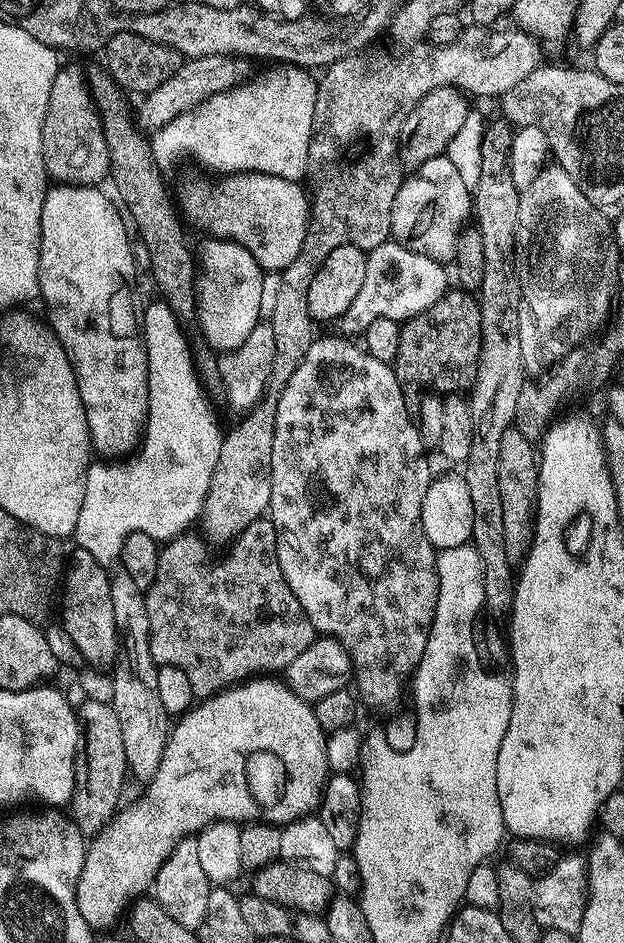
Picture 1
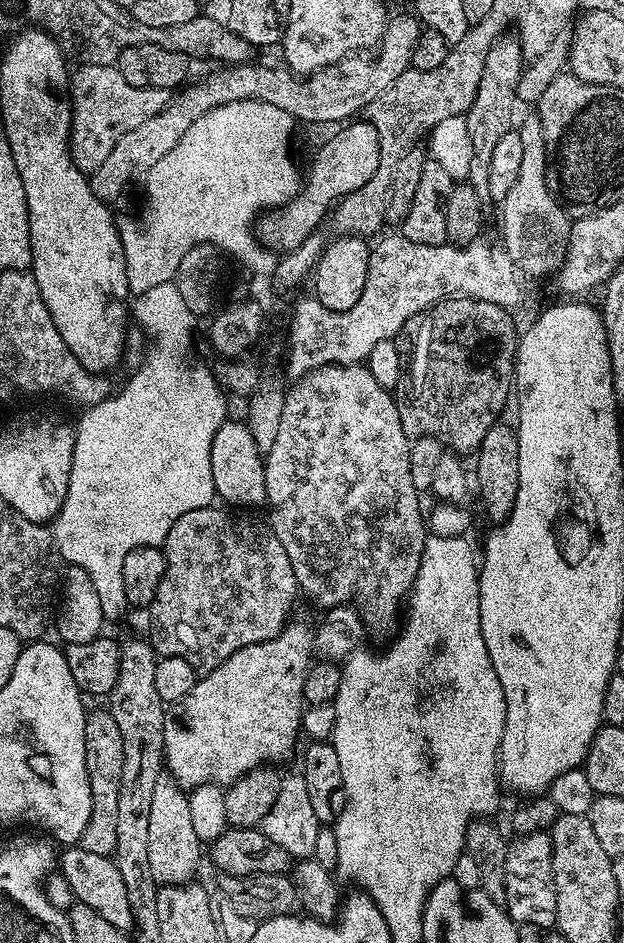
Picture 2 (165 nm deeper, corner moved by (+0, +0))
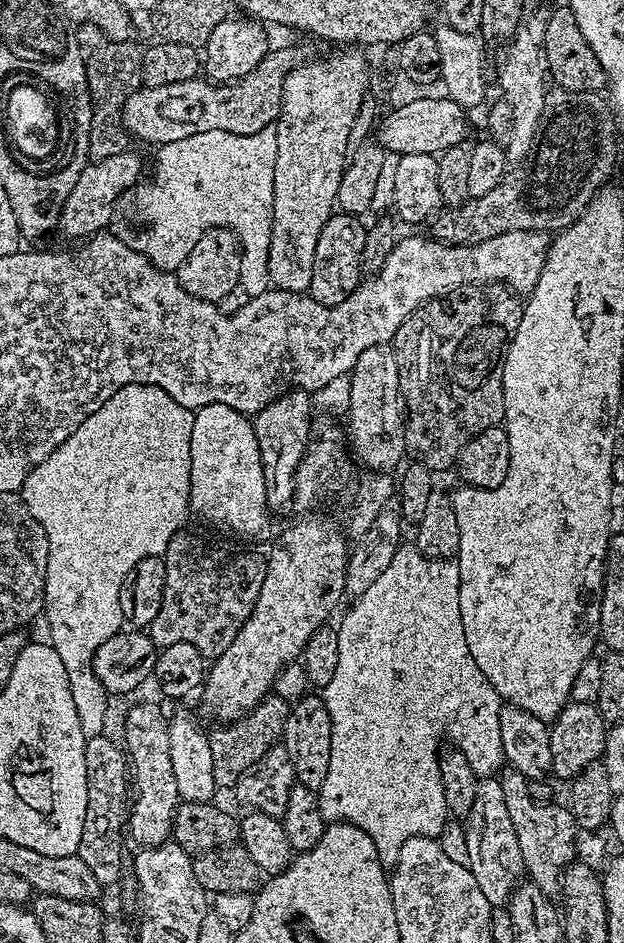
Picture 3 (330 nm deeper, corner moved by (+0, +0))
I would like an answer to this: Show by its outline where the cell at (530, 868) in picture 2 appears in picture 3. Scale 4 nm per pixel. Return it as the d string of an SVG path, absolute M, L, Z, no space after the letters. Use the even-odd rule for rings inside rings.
M484 778L477 783L474 806L470 806L463 828L468 847L467 865L474 874L474 882L478 882L482 894L486 894L493 906L507 905L525 871L522 850L518 850L518 834L514 834L514 822L510 822L510 810L506 810L499 779Z

